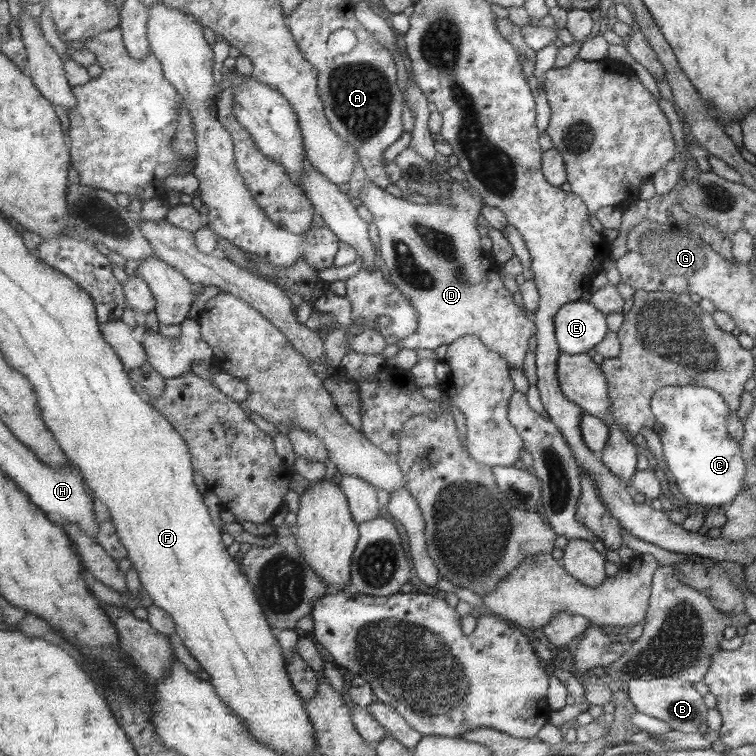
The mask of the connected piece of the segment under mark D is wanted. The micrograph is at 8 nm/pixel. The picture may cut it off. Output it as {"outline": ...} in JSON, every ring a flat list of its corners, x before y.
{"outline":[[365,180,358,199,371,213,378,230,379,256,397,290,411,301,419,314,413,334,397,340,398,348,435,350,466,334,475,335,489,350,497,351,505,362,522,370,526,339,536,333,530,317,513,304,511,293,499,280,497,266,483,254,477,232,477,216,482,204,460,182,449,183,449,204,413,204,395,198]]}

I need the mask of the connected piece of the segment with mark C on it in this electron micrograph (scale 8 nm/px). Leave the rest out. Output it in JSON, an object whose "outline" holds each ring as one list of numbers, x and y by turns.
{"outline":[[693,385,664,386,652,394,652,415,661,423,658,438,667,470,675,478,675,485,685,498,699,507,719,507,730,503,742,490,745,476,744,457,740,443,727,433,728,415,731,413,717,391]]}

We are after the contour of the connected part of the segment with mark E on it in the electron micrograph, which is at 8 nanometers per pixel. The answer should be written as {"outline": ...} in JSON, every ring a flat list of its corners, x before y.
{"outline":[[587,299,560,306,555,316,556,343,561,353,586,353,603,340,608,330,607,316,599,312]]}

